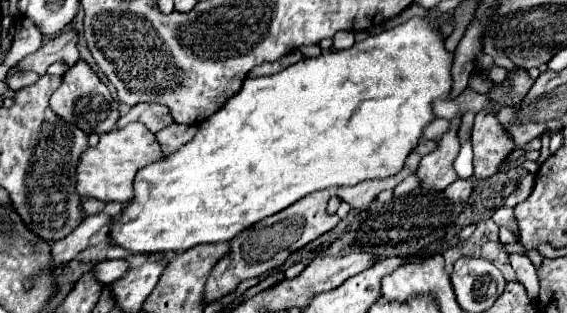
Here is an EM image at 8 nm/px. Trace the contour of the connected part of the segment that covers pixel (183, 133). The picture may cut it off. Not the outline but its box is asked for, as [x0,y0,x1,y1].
[156,123,196,155]

